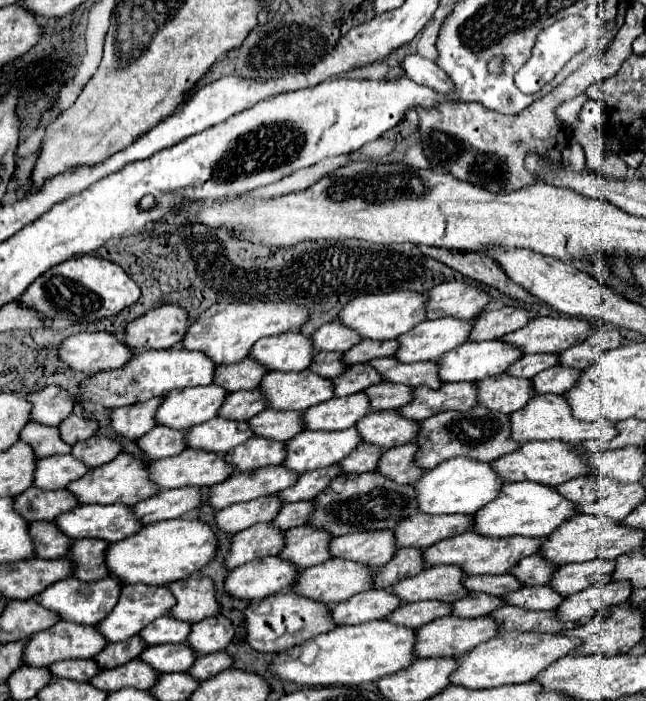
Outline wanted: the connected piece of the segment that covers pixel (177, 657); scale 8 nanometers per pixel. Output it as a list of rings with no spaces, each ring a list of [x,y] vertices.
[[[182,643],[182,645],[146,647],[138,659],[148,663],[154,671],[178,673],[178,671],[186,671],[186,667],[190,667],[190,663],[194,663],[196,655],[194,655],[194,651],[190,651],[190,647],[184,647],[184,643]]]

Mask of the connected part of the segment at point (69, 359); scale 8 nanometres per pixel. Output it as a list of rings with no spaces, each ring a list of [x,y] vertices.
[[[76,333],[58,345],[60,361],[86,375],[124,367],[132,353],[110,333]]]

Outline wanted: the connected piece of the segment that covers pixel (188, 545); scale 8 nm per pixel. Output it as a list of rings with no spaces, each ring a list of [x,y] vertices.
[[[174,519],[146,525],[138,533],[122,539],[120,543],[108,545],[104,557],[110,575],[116,577],[122,585],[168,585],[196,573],[200,567],[210,563],[214,551],[216,535],[212,527],[198,519]]]

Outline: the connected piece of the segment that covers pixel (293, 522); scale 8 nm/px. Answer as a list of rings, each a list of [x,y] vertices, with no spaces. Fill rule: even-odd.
[[[310,501],[302,503],[286,503],[278,511],[278,515],[272,519],[272,525],[278,527],[280,531],[288,531],[292,527],[304,525],[306,523],[306,511],[310,511]]]

